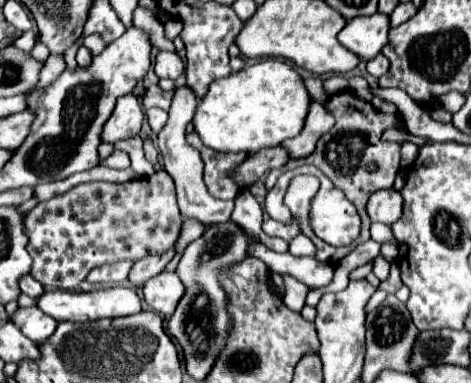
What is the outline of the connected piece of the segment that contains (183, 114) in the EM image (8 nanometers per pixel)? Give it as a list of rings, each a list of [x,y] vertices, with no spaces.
[[[180,86],[174,90],[174,98],[172,98],[172,106],[168,110],[168,122],[166,126],[160,130],[158,134],[158,148],[160,148],[160,156],[162,156],[162,164],[164,170],[174,178],[176,182],[176,192],[178,192],[178,206],[184,218],[194,218],[200,224],[208,226],[208,224],[216,224],[216,222],[228,222],[234,202],[232,200],[218,200],[214,196],[210,196],[210,192],[206,190],[204,178],[202,178],[202,158],[198,154],[196,148],[192,148],[186,142],[186,126],[190,124],[192,116],[194,116],[194,106],[198,106],[198,98],[196,94],[190,90],[190,86]]]

